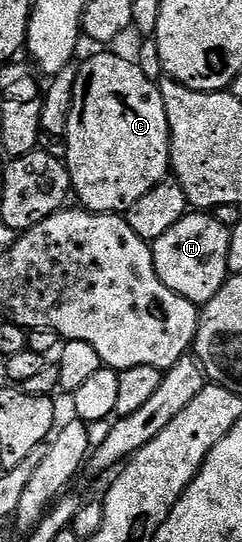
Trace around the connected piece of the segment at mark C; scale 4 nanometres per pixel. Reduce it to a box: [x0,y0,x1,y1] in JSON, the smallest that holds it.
[66,50,170,214]

